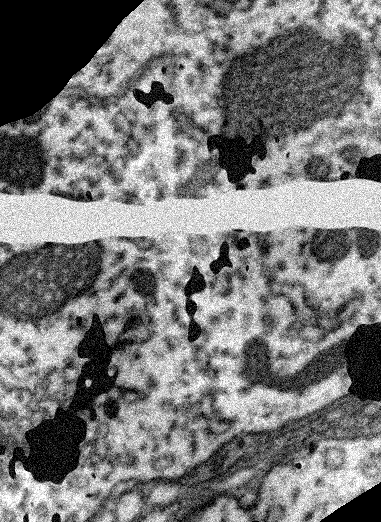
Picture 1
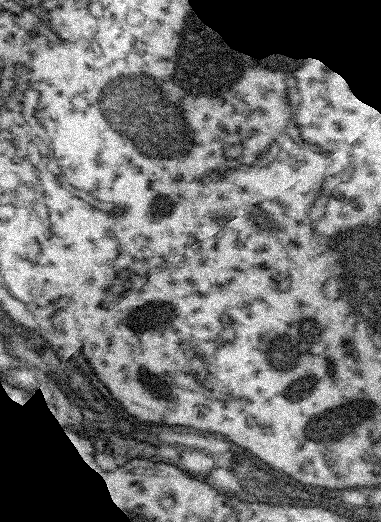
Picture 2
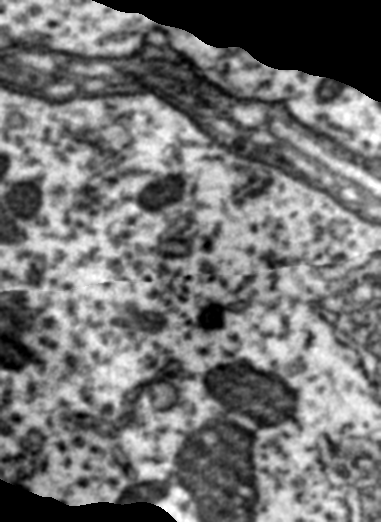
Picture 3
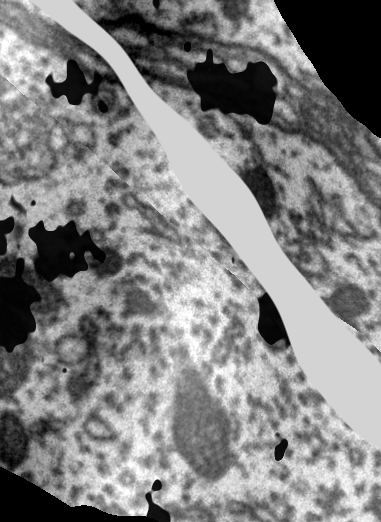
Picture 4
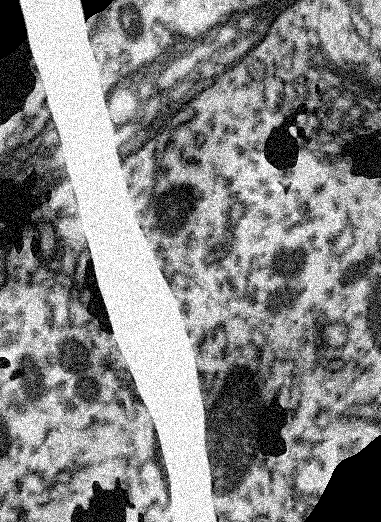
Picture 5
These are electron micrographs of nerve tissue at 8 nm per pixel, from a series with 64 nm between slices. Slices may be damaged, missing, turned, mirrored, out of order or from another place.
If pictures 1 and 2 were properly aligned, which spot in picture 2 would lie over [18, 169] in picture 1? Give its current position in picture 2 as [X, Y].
[198, 66]

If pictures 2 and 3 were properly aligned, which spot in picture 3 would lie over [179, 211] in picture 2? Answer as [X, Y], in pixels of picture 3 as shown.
[194, 315]

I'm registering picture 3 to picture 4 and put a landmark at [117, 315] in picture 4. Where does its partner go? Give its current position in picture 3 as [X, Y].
[162, 350]

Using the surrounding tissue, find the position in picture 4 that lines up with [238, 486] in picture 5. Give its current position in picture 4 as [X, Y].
[199, 476]

